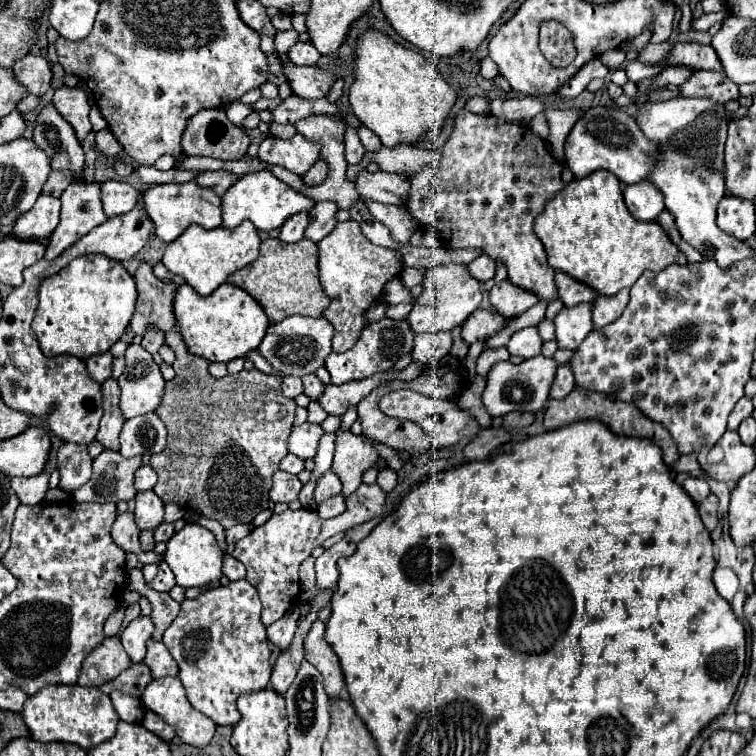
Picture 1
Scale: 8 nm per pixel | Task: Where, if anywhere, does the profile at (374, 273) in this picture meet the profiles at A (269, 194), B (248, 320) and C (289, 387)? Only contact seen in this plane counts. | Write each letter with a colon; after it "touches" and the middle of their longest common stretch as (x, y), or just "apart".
A: apart
B: apart
C: apart

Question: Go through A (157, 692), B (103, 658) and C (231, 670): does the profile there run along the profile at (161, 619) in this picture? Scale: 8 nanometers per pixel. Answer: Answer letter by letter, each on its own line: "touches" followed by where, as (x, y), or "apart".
A: apart
B: apart
C: touches (172, 622)

